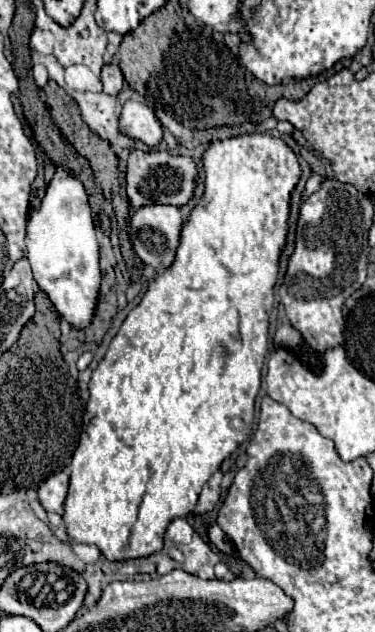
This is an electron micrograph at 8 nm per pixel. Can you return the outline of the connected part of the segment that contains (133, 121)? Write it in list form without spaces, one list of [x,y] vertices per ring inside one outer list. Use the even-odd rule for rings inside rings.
[[[133,98],[123,104],[119,126],[129,138],[137,138],[147,146],[159,146],[163,140],[163,126],[153,108]]]

